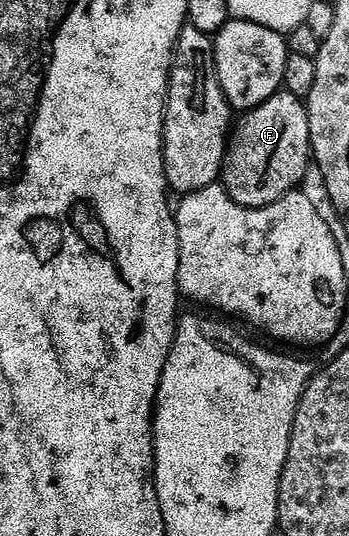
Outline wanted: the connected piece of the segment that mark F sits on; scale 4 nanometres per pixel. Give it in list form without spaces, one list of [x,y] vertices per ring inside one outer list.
[[[278,92],[266,102],[248,111],[241,123],[236,123],[225,152],[223,185],[235,204],[250,210],[278,202],[285,194],[292,194],[302,185],[304,176],[311,169],[311,128],[306,103],[288,92]]]

